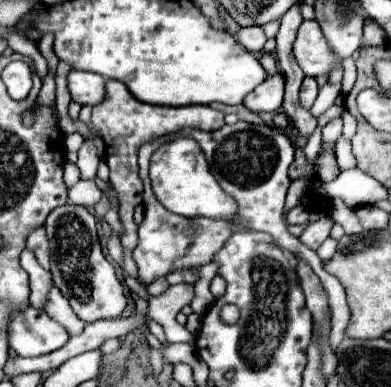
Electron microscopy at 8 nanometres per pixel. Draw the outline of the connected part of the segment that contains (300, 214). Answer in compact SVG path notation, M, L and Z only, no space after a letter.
M295 206L287 212L287 224L303 224L307 222L307 218L309 218L309 212L303 206Z

